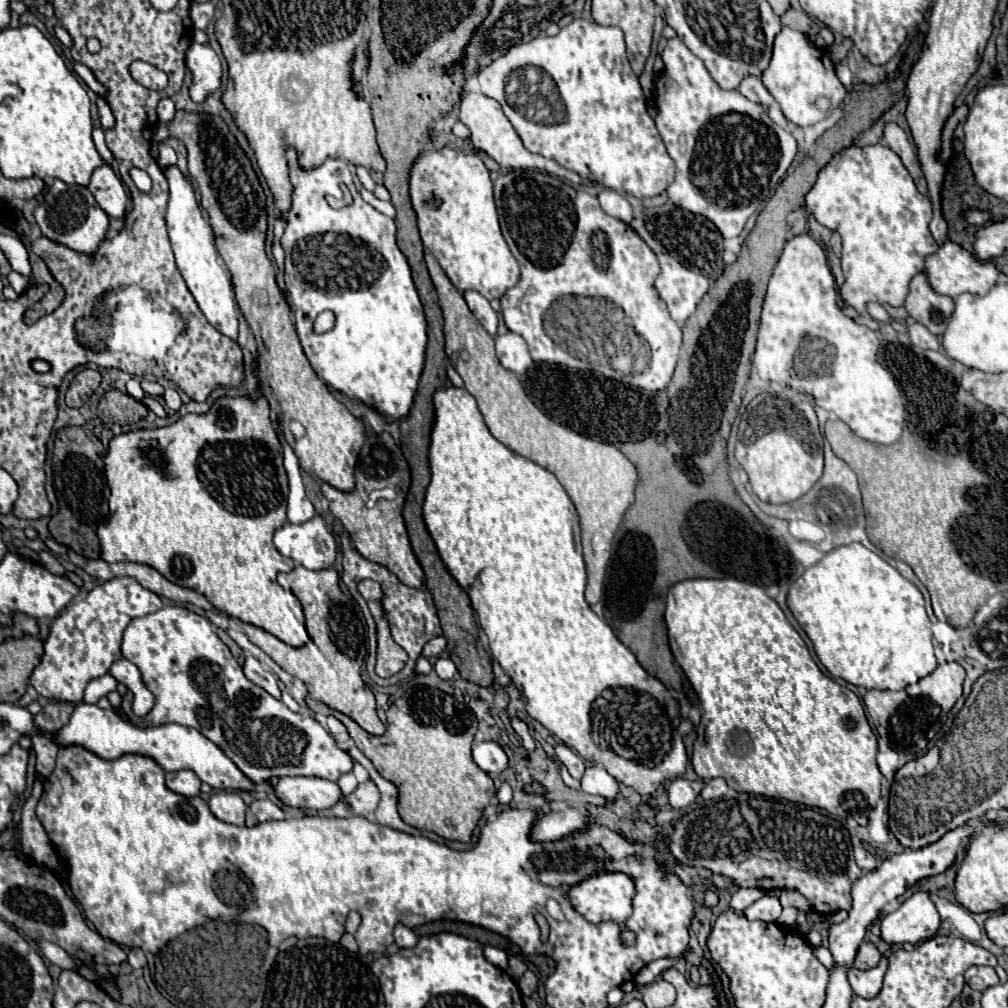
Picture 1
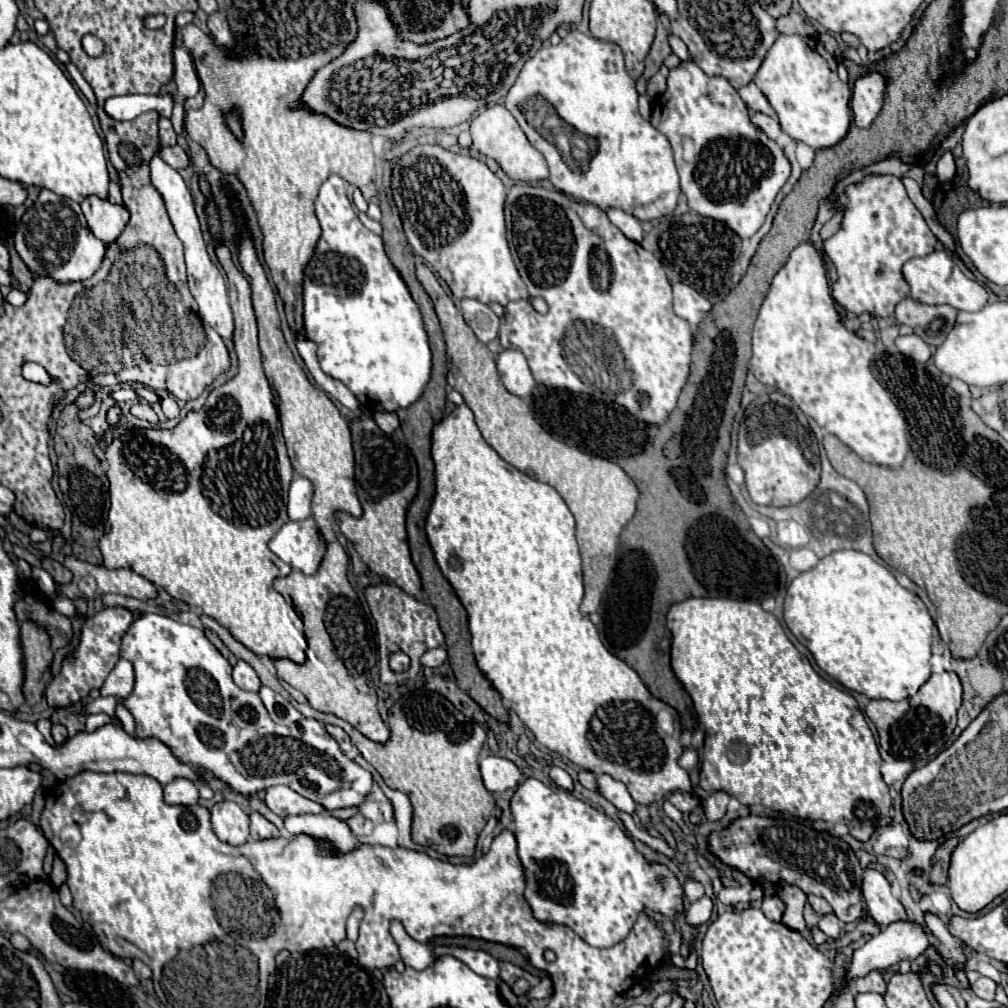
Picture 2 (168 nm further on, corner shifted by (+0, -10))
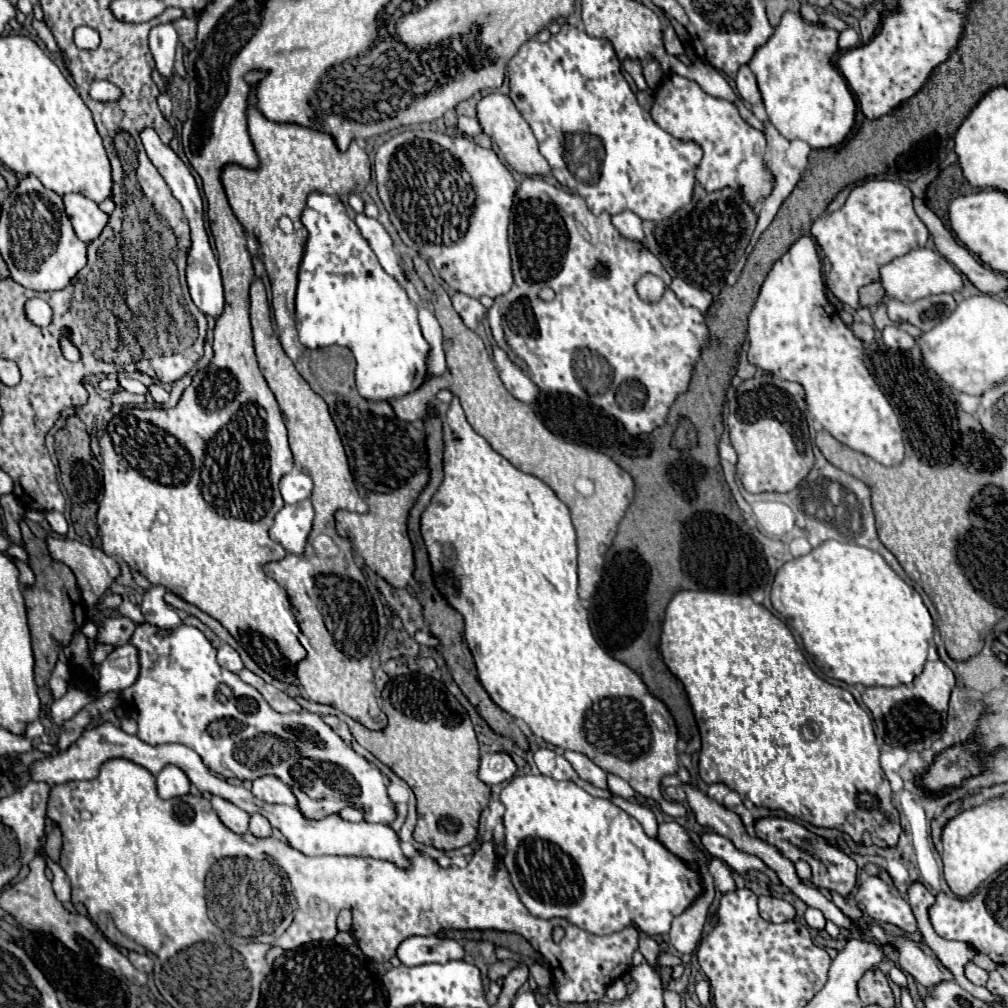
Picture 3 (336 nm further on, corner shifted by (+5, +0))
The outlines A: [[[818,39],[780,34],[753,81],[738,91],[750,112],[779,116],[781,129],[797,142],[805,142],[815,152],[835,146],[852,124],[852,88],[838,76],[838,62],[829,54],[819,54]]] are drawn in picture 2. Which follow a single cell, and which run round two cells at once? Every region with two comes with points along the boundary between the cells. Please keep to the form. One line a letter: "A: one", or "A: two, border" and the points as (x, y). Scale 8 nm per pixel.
A: two, border (752, 82), (764, 95), (777, 115)

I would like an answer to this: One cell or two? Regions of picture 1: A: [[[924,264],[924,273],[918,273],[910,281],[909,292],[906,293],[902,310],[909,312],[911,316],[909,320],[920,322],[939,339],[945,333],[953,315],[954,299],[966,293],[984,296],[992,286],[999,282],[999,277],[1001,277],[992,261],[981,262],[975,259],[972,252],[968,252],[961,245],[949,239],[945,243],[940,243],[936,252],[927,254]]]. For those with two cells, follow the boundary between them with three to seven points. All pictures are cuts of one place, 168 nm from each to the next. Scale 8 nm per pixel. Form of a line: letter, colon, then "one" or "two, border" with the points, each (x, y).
A: two, border (924, 272), (927, 283), (931, 288), (953, 299)

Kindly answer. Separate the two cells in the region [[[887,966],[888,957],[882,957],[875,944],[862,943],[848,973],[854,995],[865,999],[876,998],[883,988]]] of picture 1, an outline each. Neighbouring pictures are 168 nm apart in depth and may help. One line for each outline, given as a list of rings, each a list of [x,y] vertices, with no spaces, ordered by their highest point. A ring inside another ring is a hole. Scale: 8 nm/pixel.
[[[871,942],[862,943],[854,960],[853,967],[858,971],[868,971],[875,968],[881,961],[881,952]]]
[[[883,956],[880,963],[868,971],[858,971],[852,967],[848,973],[848,980],[854,995],[860,998],[873,999],[883,988],[884,974],[888,966],[888,957]]]

